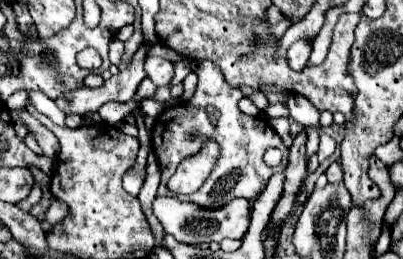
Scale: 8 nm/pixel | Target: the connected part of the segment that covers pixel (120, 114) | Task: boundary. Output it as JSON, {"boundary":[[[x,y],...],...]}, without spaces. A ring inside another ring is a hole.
{"boundary":[[[133,100],[125,102],[125,104],[121,104],[121,102],[109,102],[109,104],[103,104],[103,106],[99,108],[99,116],[101,116],[103,122],[107,122],[107,124],[111,124],[111,126],[117,126],[117,124],[121,124],[121,120],[123,120],[133,108],[135,108],[135,102],[133,102]]]}

